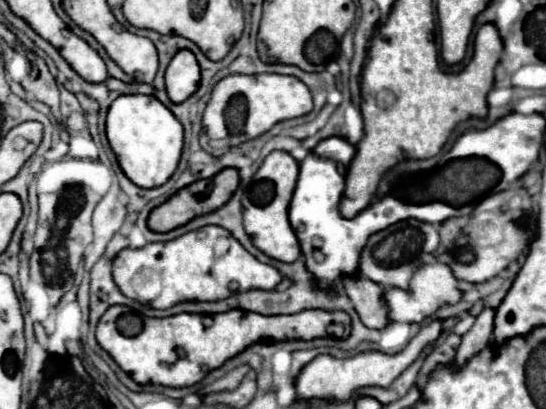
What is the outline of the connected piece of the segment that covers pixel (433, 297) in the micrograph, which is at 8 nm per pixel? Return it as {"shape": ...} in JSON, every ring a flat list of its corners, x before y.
{"shape":[[441,262,421,266,421,270,417,270,417,274,413,274,413,282,409,284,409,288,411,288,411,292,387,288,385,300,391,308,389,318,395,322,403,322,403,324,417,322,417,324,421,324,423,320,433,316,433,312,437,312,437,308,441,308,445,304,457,304,463,298,463,292,459,288,459,280,453,276,449,266,441,264]]}

